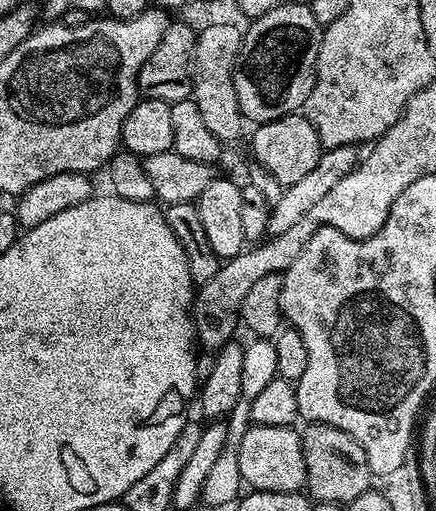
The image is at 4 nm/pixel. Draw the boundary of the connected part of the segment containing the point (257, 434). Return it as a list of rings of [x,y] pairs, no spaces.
[[[250,425],[239,443],[240,477],[247,488],[276,493],[298,493],[305,488],[304,449],[301,434],[294,427]]]

